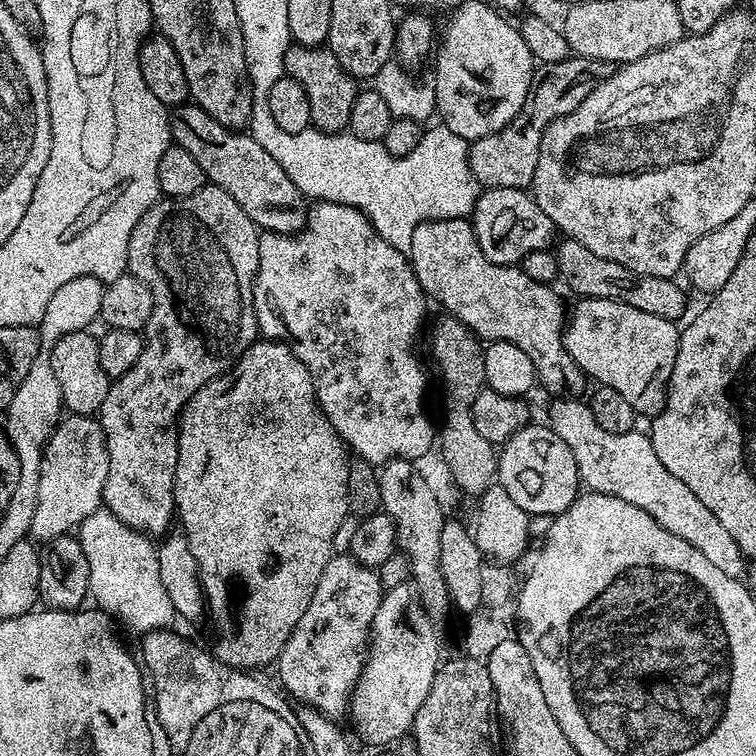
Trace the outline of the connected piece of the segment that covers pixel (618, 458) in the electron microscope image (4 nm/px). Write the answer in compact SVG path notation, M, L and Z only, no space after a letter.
M556 398L548 408L547 423L556 431L558 438L570 446L570 454L574 454L574 462L578 462L580 483L587 491L598 494L610 494L614 498L622 498L622 502L630 502L630 506L638 506L638 510L646 510L658 526L670 530L670 534L678 534L698 554L702 554L718 566L722 574L730 574L730 578L741 579L746 572L744 552L730 538L726 526L698 502L698 498L686 486L686 482L674 478L662 462L658 462L658 454L654 454L651 435L633 430L626 433L611 433L602 430L594 418L591 407L580 398Z

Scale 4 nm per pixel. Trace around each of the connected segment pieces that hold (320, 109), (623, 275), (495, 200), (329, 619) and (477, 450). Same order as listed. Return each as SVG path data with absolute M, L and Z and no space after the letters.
M289 46L284 55L284 70L293 80L297 80L310 98L311 127L318 132L340 134L350 122L350 110L358 91L357 81L338 62L338 58L327 48L301 48Z
M561 239L561 244L555 245L554 251L559 279L576 295L576 298L589 300L590 298L606 298L610 302L622 302L626 306L634 306L634 310L643 310L645 314L654 314L657 318L666 318L673 322L679 321L688 300L684 292L672 278L658 278L657 276L643 276L634 270L626 270L618 262L610 262L606 258L598 258L591 250L586 250L582 242Z
M523 188L483 189L470 219L478 246L482 246L482 254L495 264L519 265L526 254L548 248L553 243L554 229L550 218L546 218L542 206L538 206Z
M350 554L343 555L333 555L332 560L326 562L326 570L322 570L322 578L318 578L314 598L310 598L310 606L306 606L306 614L298 618L298 626L294 626L279 660L274 665L275 671L280 671L279 687L293 701L301 700L301 705L329 718L340 718L340 715L343 717L347 713L348 698L362 674L364 659L368 657L374 614L378 614L378 606L386 591L380 585L380 573L377 569L362 566Z
M451 314L441 315L441 320L436 324L436 368L440 371L440 392L444 395L444 425L438 428L438 452L444 455L444 464L452 475L452 480L468 496L479 498L493 484L497 483L496 462L497 449L474 427L472 407L474 398L478 398L484 383L484 348L481 341L462 321Z

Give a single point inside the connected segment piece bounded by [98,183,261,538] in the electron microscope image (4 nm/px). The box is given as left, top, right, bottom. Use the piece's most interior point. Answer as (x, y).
(198, 254)

